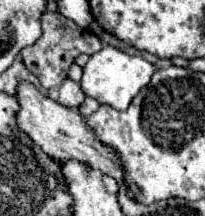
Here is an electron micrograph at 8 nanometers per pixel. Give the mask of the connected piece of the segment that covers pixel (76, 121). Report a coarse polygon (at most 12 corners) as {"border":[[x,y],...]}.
{"border":[[18,82],[18,128],[58,162],[80,160],[116,178],[114,150],[74,110]]}

